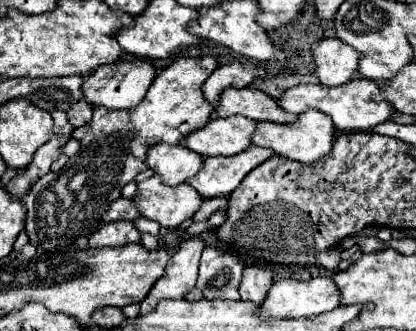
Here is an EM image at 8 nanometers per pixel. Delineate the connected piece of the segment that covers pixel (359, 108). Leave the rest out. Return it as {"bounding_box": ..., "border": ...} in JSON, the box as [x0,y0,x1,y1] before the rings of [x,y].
{"bounding_box":[279,79,393,131],"border":[[[351,79],[349,83],[337,85],[337,87],[297,85],[297,87],[287,89],[279,97],[279,105],[293,115],[299,115],[305,109],[317,109],[317,111],[329,115],[333,125],[341,131],[369,131],[371,127],[387,121],[389,115],[393,113],[393,107],[389,107],[389,103],[373,99],[375,93],[379,93],[379,85],[371,79]]]}

